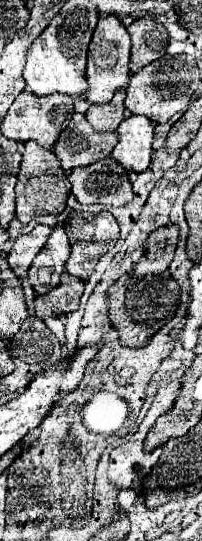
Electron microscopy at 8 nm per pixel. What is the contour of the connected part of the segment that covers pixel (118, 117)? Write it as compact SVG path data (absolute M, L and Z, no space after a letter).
M124 89L116 91L110 103L92 105L86 111L86 119L94 131L114 131L124 119Z

